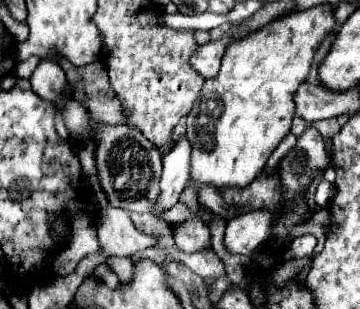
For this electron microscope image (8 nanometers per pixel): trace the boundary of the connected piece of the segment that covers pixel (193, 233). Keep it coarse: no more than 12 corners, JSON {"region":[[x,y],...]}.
{"region":[[201,219],[173,225],[175,245],[185,253],[211,249]]}

